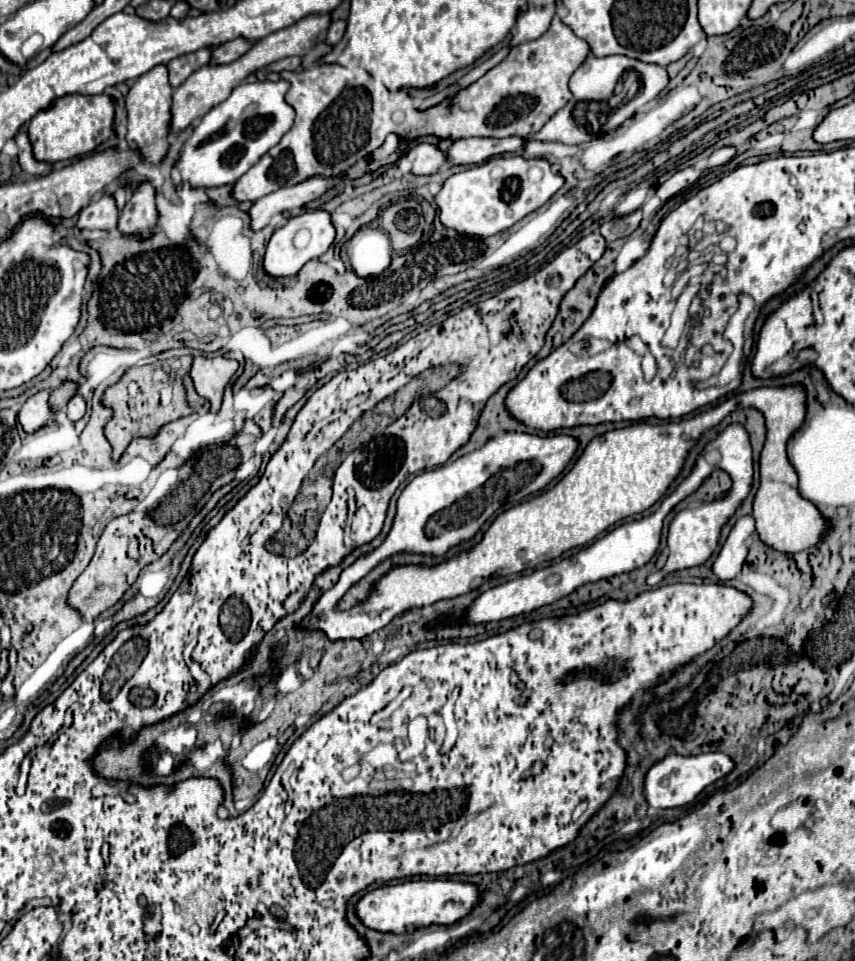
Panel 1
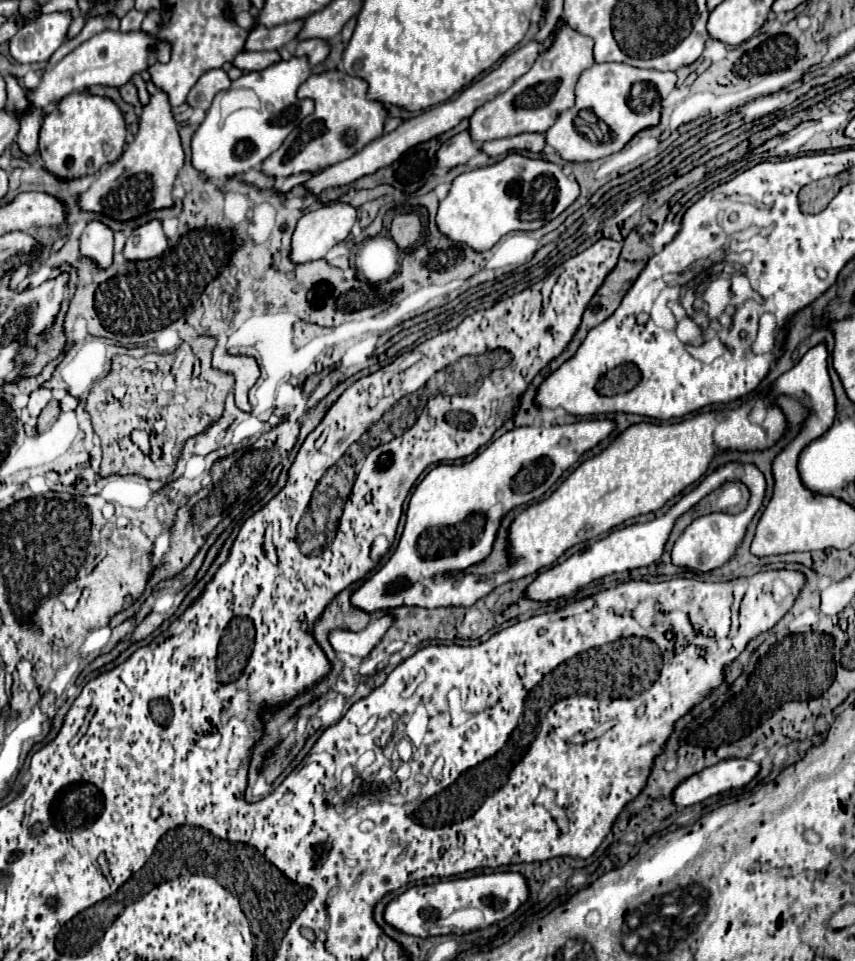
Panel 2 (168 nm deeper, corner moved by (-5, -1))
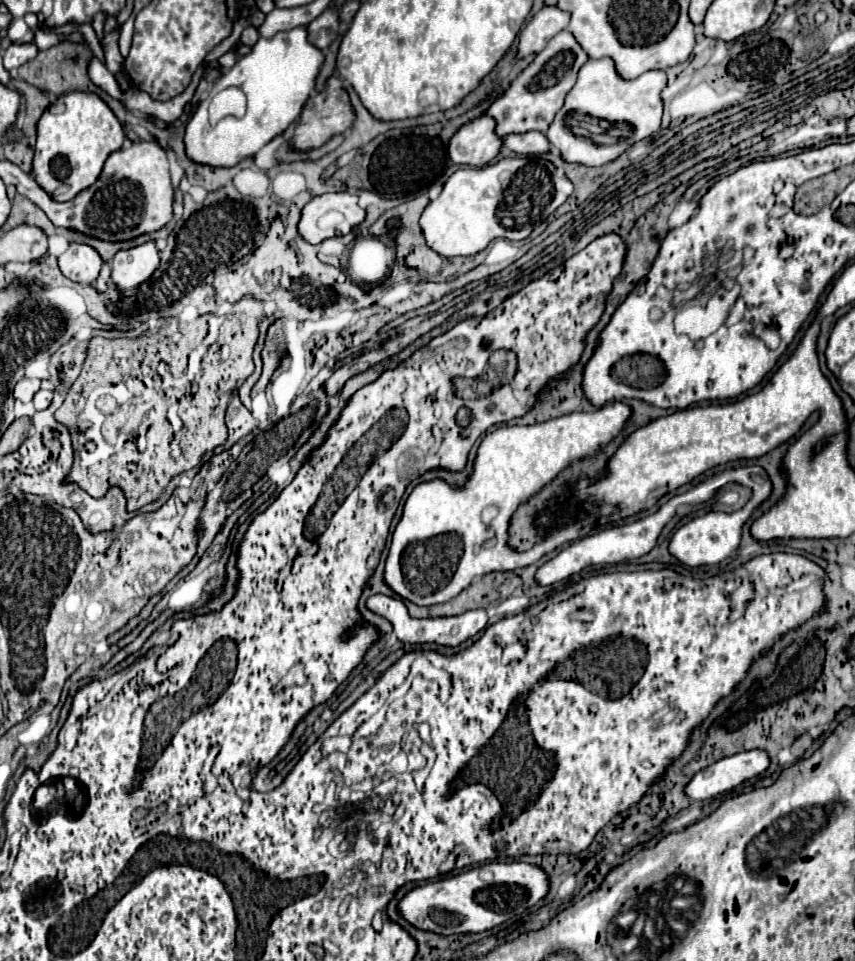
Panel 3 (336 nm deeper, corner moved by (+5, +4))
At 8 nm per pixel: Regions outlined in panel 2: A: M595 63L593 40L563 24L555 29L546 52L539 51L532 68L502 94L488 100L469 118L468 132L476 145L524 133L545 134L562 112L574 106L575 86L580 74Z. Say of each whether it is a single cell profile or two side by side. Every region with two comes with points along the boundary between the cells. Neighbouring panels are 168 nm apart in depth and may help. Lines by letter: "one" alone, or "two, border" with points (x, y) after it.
A: one

